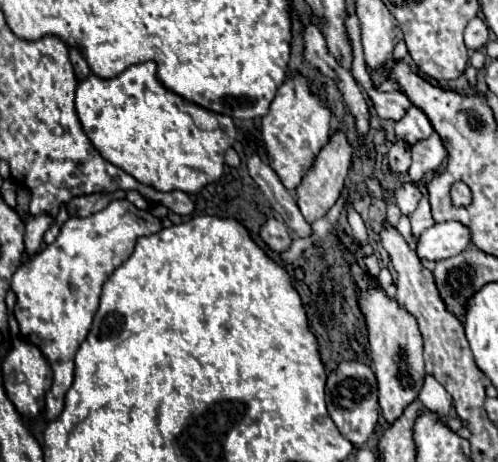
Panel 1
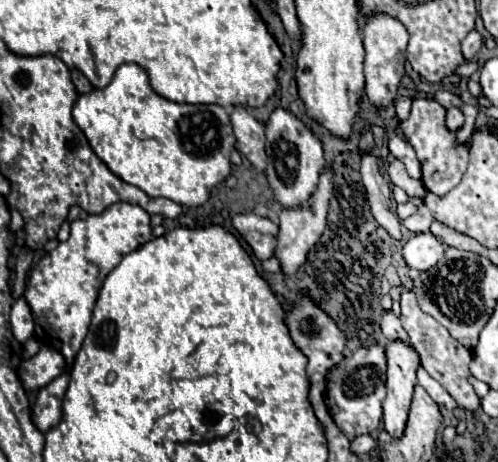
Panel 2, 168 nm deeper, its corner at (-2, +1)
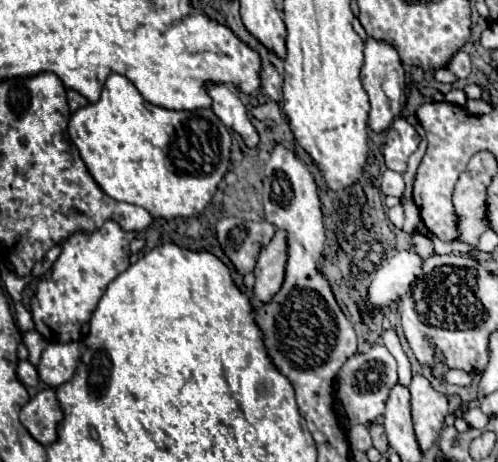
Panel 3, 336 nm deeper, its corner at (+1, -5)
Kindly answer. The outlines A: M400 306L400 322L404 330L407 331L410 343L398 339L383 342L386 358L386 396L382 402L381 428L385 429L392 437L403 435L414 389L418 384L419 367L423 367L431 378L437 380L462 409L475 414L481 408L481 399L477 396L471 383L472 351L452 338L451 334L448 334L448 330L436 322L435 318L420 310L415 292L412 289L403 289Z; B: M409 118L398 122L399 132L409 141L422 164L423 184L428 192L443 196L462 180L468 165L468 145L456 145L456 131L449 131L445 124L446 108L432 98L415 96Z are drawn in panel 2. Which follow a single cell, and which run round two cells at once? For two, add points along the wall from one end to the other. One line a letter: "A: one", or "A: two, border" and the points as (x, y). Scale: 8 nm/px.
A: two, border (410, 342), (410, 345), (418, 353), (421, 366)
B: one

